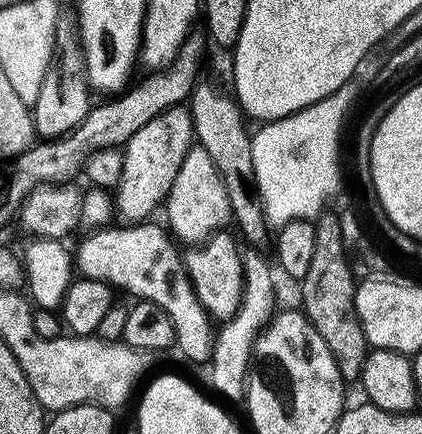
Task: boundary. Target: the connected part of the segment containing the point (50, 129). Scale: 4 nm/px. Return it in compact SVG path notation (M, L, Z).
M61 21L56 24L55 51L47 66L38 100L31 107L36 136L51 141L75 130L90 111L89 95L91 88L85 74L85 62L78 34L72 24L70 26L66 21Z

